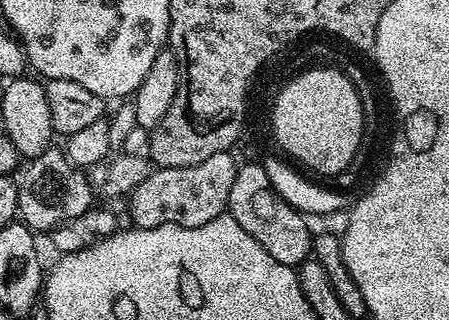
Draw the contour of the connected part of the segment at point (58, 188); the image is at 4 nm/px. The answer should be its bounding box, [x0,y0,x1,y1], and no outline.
[18,148,93,232]

